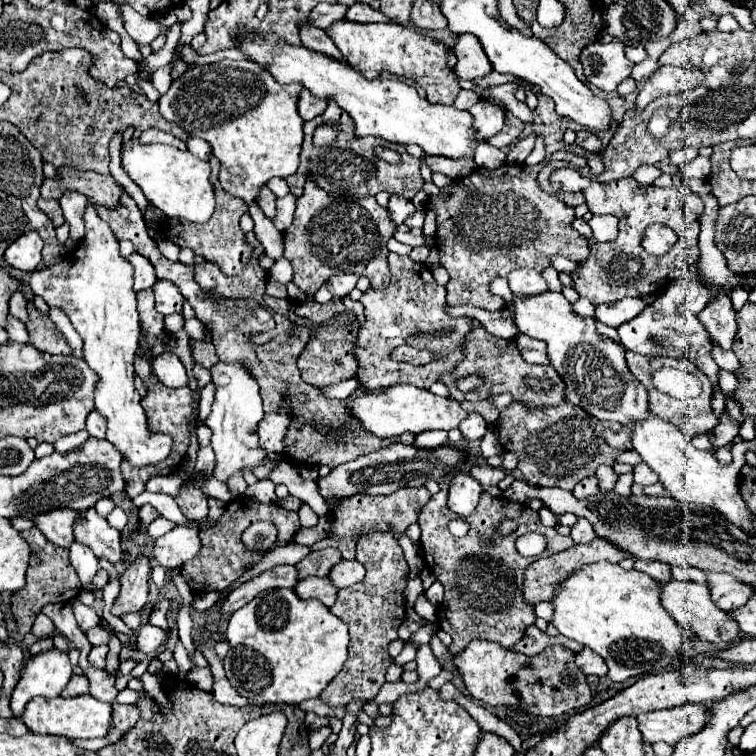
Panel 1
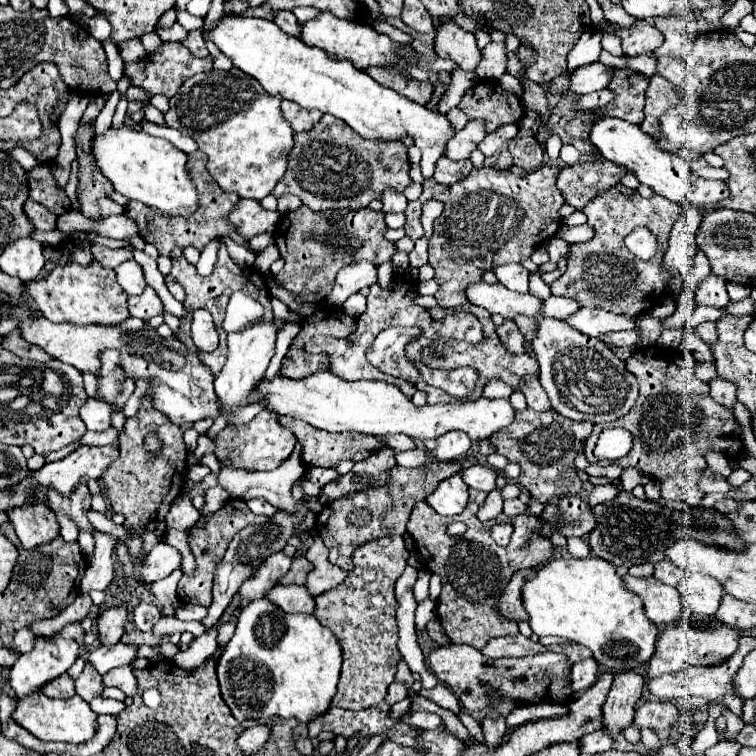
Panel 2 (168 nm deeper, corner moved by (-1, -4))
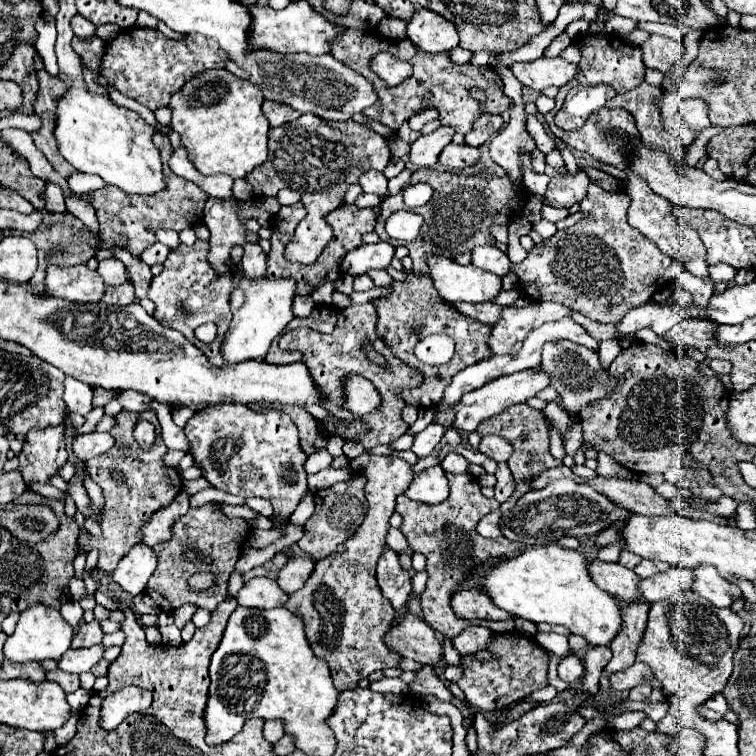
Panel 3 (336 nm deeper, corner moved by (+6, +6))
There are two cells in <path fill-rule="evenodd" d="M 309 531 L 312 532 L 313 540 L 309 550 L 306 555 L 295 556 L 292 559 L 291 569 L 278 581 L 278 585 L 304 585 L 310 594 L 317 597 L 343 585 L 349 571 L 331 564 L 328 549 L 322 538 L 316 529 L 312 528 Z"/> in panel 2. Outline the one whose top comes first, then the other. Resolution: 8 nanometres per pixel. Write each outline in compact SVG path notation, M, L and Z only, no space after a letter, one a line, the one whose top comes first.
M312 528L309 531L312 532L313 541L308 548L309 550L307 550L306 558L313 562L314 569L307 575L304 586L310 594L317 597L343 585L343 582L346 582L346 578L349 576L349 571L331 564L328 559L328 549L322 538L320 538L316 529Z
M306 555L295 556L292 559L292 565L287 575L283 576L283 579L278 581L278 585L305 585L307 581L307 575L309 575L314 569L313 562L310 562Z

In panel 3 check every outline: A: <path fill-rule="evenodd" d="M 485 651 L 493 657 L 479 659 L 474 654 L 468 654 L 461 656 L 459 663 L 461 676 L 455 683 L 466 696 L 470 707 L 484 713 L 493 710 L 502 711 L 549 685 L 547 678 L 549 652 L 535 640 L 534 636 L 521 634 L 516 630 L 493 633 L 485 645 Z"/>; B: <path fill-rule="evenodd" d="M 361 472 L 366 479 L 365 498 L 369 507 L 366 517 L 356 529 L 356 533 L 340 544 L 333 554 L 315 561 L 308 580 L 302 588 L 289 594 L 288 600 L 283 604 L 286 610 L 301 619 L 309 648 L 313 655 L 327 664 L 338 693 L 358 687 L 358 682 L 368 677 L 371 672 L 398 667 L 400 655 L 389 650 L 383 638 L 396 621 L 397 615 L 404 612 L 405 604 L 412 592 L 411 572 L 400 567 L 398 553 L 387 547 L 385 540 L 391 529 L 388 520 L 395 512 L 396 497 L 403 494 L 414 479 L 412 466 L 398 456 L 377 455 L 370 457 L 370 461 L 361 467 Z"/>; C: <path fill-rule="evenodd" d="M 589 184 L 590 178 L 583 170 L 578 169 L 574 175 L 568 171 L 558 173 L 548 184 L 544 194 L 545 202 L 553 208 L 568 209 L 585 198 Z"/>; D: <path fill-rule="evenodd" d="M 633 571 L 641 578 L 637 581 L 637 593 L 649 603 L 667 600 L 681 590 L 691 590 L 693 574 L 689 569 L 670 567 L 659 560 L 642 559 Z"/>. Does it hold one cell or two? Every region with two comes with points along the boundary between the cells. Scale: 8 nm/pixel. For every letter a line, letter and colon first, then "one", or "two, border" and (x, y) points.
A: one
B: two, border (385, 545), (376, 558), (375, 579), (379, 590), (397, 614)
C: one
D: two, border (671, 567), (666, 571), (659, 571), (641, 579)

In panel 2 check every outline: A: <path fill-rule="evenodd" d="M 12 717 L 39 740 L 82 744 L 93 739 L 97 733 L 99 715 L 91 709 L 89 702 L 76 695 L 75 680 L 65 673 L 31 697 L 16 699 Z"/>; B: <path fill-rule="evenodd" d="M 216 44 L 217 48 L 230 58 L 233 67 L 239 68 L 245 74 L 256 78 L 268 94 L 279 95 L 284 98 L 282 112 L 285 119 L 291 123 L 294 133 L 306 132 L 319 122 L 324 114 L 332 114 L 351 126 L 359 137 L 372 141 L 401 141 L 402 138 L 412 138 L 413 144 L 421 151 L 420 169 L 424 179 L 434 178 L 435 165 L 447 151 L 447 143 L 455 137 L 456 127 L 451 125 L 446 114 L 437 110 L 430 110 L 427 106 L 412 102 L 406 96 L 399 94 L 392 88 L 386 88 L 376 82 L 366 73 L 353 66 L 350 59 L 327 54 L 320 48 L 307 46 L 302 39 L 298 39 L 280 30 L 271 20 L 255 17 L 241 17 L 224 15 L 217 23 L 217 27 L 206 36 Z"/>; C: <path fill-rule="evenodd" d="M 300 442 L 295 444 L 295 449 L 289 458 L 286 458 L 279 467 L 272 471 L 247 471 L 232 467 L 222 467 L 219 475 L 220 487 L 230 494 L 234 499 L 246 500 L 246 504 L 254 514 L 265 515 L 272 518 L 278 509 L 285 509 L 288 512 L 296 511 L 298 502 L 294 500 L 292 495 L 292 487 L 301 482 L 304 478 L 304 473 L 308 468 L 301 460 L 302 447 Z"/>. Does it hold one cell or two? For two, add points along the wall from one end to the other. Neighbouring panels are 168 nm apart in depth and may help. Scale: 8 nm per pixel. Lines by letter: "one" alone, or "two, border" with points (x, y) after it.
A: two, border (38, 692), (55, 698), (67, 698), (75, 695)
B: two, border (284, 99), (291, 99), (303, 108), (318, 109), (323, 114)
C: two, border (246, 501), (251, 497), (264, 497), (277, 509)

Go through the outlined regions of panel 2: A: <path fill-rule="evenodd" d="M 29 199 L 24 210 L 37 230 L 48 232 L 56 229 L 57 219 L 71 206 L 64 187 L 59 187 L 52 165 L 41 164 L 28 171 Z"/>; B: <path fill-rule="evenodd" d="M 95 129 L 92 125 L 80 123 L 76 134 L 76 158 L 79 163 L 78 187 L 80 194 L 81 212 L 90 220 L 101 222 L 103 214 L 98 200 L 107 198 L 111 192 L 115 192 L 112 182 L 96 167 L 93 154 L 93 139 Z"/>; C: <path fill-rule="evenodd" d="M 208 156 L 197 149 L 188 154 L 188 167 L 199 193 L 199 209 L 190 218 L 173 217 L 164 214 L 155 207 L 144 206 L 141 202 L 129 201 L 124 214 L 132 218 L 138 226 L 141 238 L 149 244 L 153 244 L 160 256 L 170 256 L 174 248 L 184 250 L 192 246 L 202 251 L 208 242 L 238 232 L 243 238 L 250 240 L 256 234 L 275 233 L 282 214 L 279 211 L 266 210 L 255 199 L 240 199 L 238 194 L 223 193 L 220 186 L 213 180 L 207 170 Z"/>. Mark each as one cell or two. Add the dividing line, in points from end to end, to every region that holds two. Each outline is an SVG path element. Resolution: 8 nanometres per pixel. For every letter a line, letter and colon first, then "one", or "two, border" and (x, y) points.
A: two, border (29, 199), (44, 205), (58, 216)
B: one
C: two, border (240, 199), (229, 215), (229, 220), (237, 231)

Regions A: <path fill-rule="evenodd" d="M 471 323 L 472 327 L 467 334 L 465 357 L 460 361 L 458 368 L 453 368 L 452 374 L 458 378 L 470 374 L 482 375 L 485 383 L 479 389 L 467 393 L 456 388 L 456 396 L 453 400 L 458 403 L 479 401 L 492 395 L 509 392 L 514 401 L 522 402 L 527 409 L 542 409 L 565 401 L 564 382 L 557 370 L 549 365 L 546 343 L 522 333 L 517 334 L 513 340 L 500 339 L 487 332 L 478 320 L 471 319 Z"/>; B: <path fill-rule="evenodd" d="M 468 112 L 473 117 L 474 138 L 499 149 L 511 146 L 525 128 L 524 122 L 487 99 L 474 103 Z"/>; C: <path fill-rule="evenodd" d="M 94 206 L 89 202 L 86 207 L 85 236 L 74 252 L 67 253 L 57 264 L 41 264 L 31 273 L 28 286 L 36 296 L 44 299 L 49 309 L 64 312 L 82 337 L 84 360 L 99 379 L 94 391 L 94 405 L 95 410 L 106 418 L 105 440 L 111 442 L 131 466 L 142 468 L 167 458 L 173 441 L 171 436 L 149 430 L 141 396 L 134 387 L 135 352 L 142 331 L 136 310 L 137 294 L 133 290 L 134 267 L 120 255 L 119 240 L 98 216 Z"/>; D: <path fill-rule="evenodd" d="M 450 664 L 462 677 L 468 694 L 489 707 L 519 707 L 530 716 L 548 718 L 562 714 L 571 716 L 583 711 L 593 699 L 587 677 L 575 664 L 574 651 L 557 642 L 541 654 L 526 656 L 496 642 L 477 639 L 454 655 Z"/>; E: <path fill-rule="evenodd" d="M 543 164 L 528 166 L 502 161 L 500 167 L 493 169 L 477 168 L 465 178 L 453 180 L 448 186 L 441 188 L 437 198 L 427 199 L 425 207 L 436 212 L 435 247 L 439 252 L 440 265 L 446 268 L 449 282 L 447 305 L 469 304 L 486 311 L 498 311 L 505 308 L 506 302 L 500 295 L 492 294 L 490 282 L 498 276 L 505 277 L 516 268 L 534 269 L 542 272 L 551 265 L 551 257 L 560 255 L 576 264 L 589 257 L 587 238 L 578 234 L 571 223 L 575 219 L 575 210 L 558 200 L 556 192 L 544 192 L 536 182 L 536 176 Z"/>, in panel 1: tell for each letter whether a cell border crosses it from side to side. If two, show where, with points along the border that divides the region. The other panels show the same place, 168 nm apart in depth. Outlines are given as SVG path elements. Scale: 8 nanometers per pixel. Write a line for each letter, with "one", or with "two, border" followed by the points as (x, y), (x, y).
A: two, border (513, 340), (520, 355), (527, 362), (548, 365)
B: two, border (506, 112), (504, 114), (503, 126), (485, 140)
C: one
D: one
E: one

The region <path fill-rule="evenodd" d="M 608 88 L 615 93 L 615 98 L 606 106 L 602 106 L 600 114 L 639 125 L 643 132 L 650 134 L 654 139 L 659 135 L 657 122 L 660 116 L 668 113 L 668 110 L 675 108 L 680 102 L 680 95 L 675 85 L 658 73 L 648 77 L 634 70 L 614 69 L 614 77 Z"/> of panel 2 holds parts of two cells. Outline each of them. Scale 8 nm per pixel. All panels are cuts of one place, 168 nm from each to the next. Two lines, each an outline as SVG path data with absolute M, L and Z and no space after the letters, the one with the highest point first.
M614 69L614 77L608 88L615 93L615 98L602 106L600 114L638 125L644 117L649 79L650 77L634 70Z
M655 73L649 79L644 117L642 122L638 124L639 128L655 139L659 135L657 122L660 116L675 108L679 102L680 95L675 85L669 82L666 77L663 78L663 76Z

